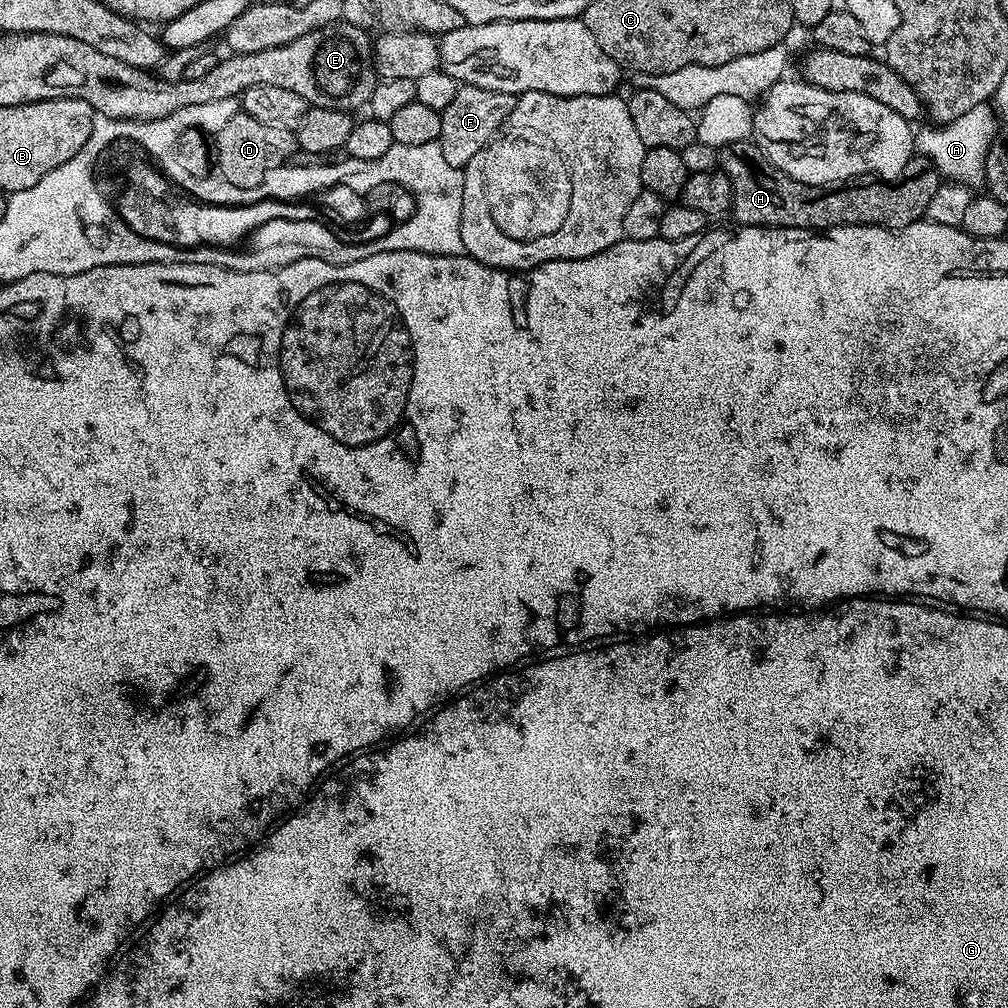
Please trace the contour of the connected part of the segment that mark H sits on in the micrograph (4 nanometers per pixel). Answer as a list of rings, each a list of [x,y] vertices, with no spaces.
[[[751,139],[739,140],[733,144],[727,144],[718,152],[719,171],[730,178],[732,187],[732,206],[730,216],[733,216],[740,226],[749,228],[806,228],[809,230],[823,230],[837,228],[847,224],[861,224],[862,226],[874,226],[875,228],[905,228],[911,224],[925,219],[930,200],[937,194],[942,183],[940,171],[925,156],[913,155],[906,166],[906,170],[900,175],[899,180],[885,182],[879,178],[871,182],[861,182],[853,178],[838,184],[807,184],[790,178],[782,170],[778,170],[762,154],[762,150]]]

